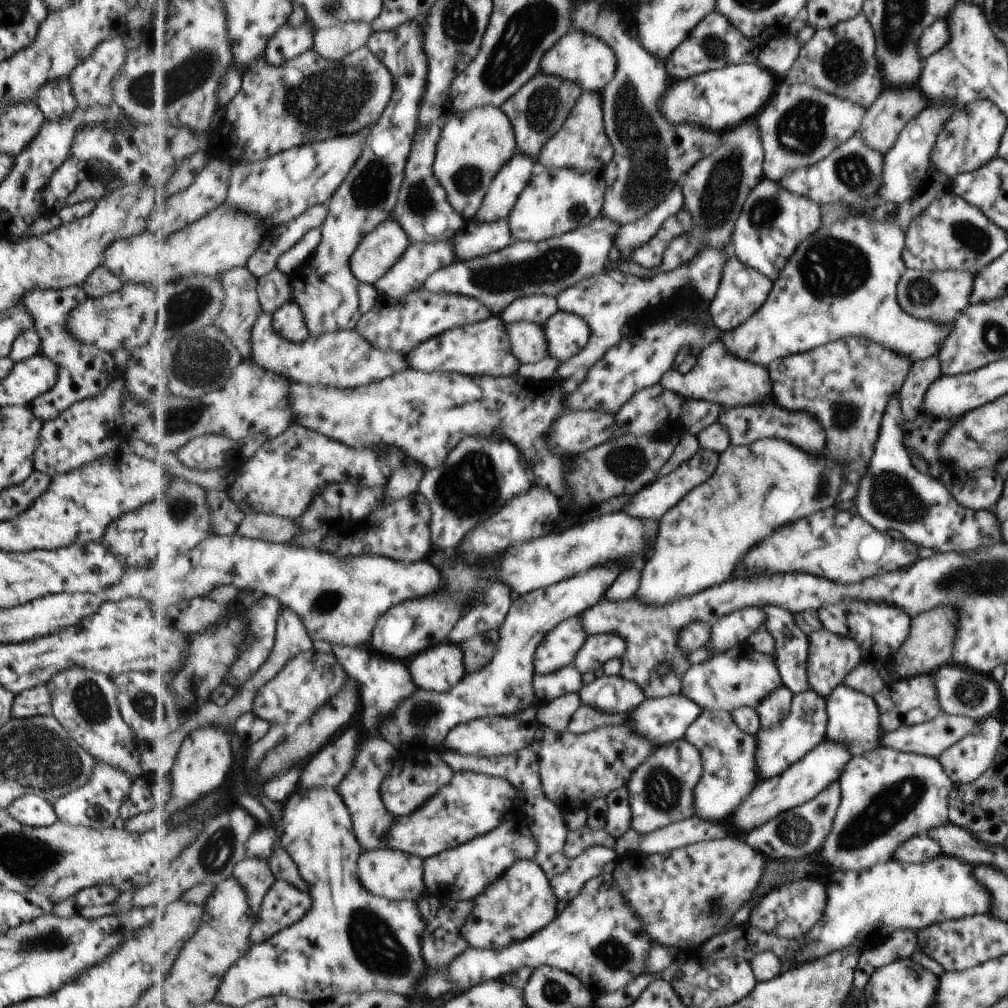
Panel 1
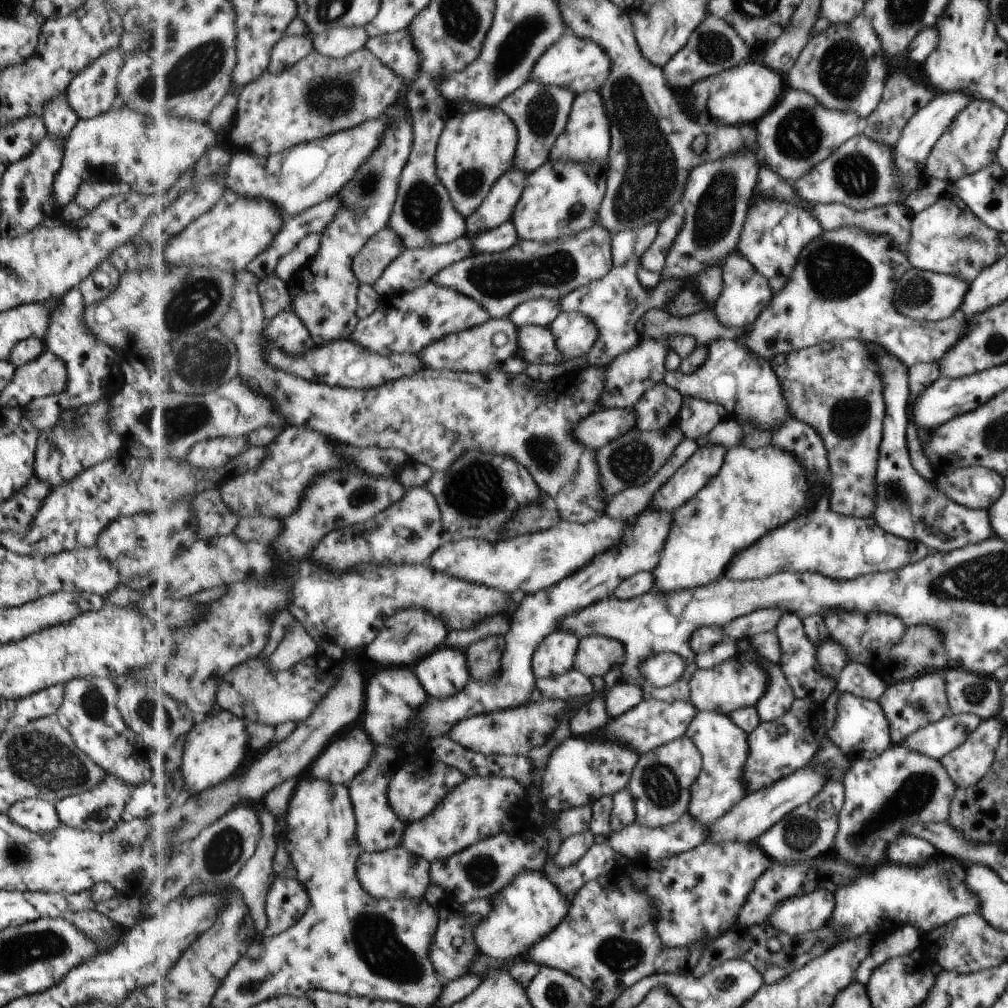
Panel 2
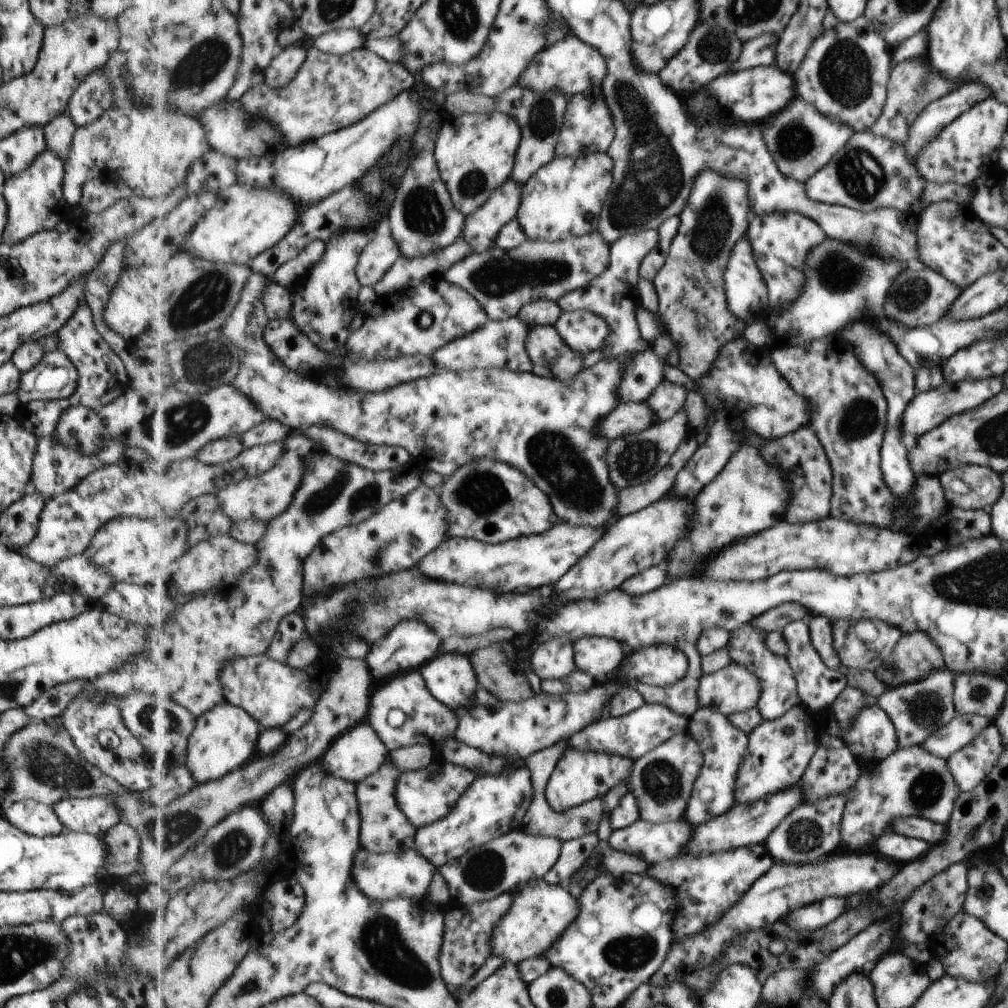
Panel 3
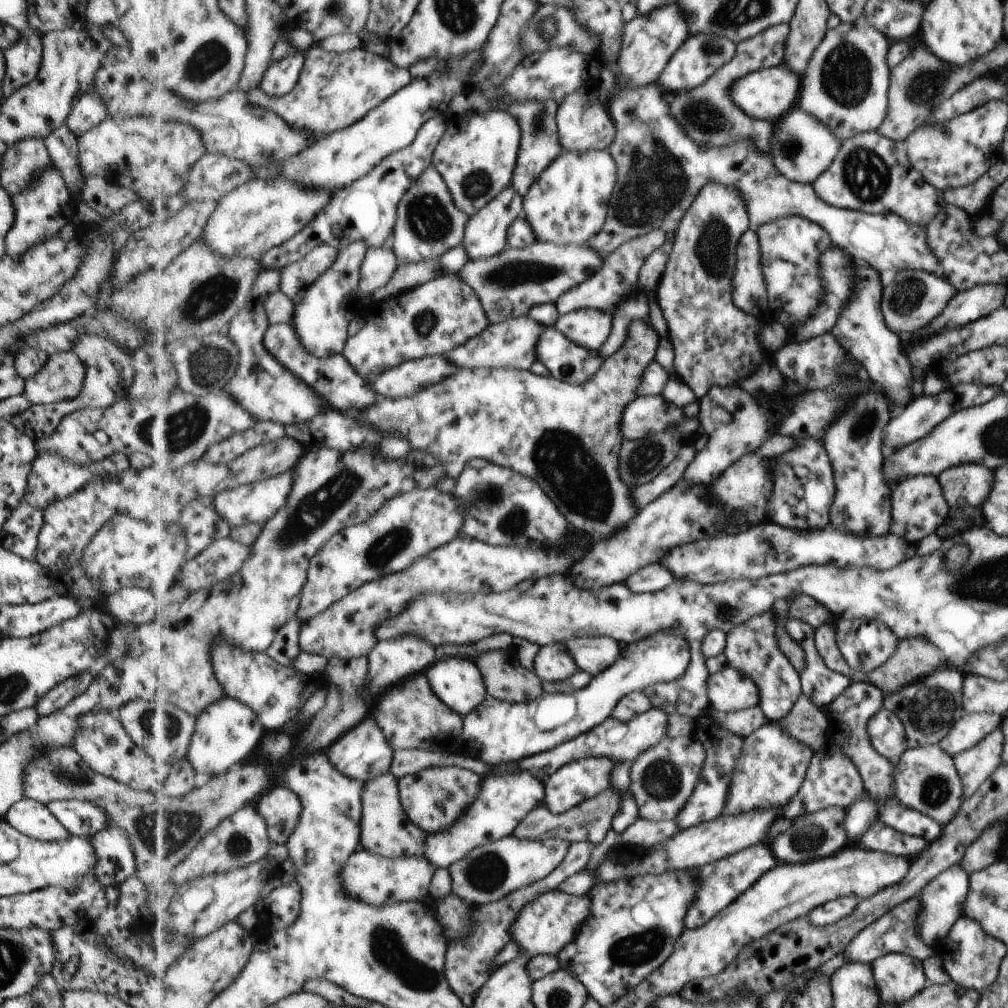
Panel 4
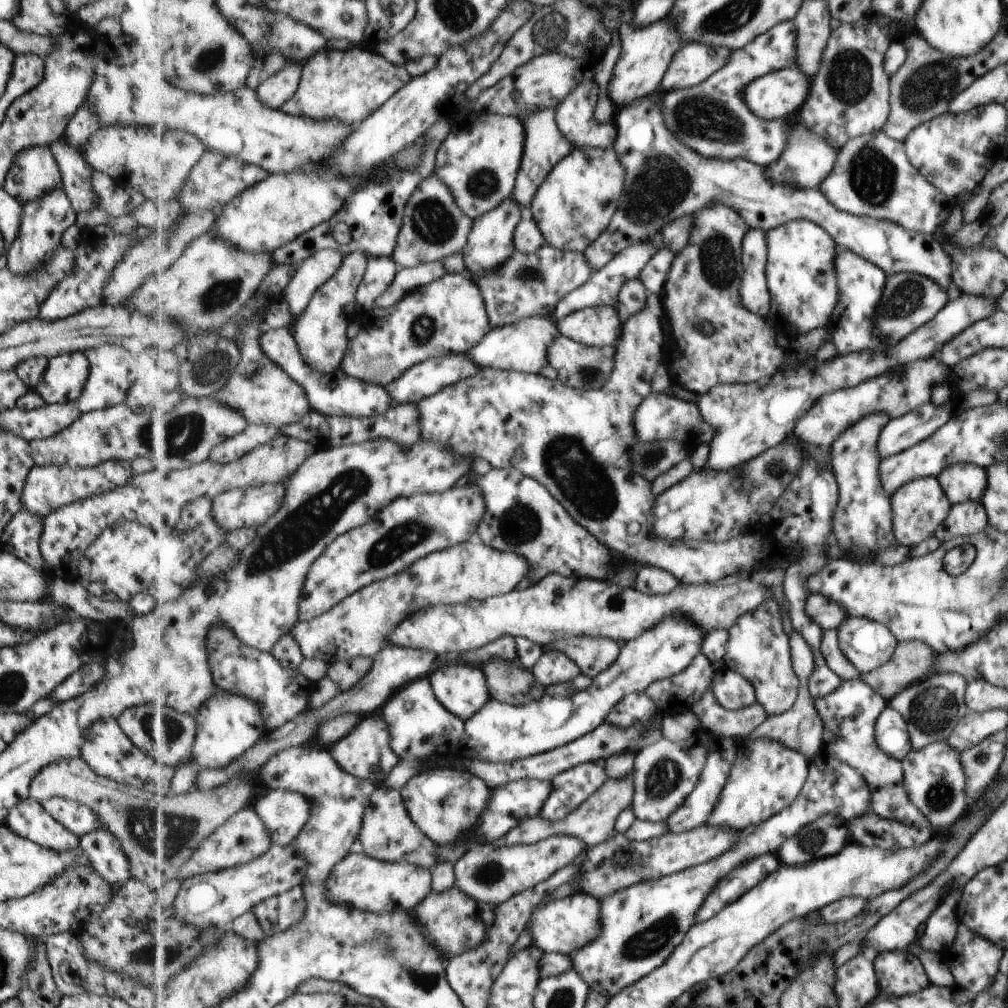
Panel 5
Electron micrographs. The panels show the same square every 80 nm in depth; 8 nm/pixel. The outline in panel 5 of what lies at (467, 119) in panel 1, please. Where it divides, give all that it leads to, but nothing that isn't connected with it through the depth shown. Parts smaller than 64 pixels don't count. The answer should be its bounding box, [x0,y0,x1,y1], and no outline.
[435,113,527,218]

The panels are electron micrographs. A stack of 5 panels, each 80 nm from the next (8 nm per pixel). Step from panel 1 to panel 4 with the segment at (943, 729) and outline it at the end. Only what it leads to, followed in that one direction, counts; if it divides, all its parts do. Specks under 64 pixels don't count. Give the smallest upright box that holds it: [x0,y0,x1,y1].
[938,713,1003,756]

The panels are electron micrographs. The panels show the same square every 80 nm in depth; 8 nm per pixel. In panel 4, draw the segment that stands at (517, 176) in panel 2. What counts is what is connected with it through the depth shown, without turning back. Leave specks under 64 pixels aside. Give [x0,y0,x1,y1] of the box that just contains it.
[464,186,524,261]

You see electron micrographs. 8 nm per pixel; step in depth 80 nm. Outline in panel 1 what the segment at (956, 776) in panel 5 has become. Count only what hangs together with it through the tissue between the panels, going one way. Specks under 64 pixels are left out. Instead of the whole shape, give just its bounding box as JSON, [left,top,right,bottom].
[815,746,956,871]

